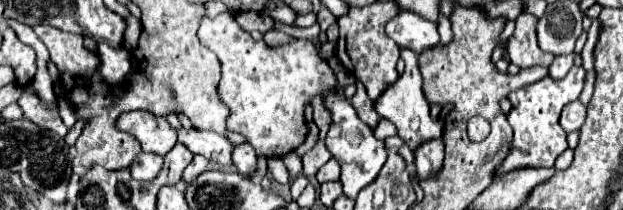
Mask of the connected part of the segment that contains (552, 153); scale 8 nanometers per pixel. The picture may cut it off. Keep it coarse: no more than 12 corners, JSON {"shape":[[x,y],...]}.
{"shape":[[584,66],[508,96],[514,140],[498,174],[550,168],[568,148],[560,110],[584,88]]}

